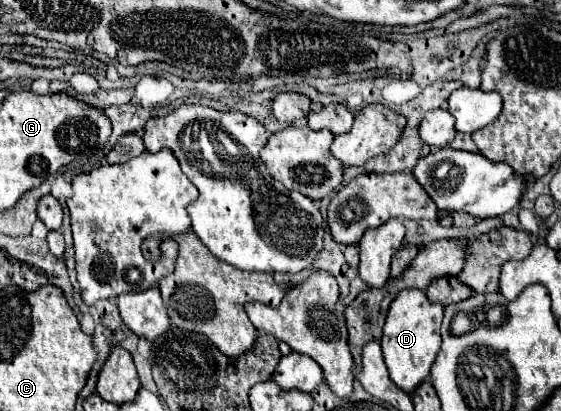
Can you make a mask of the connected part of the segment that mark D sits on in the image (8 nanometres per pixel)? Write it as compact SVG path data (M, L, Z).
M416 288L402 290L390 304L380 344L392 382L408 394L412 394L428 378L432 362L440 350L442 312L444 308L440 304L432 304L424 290Z

